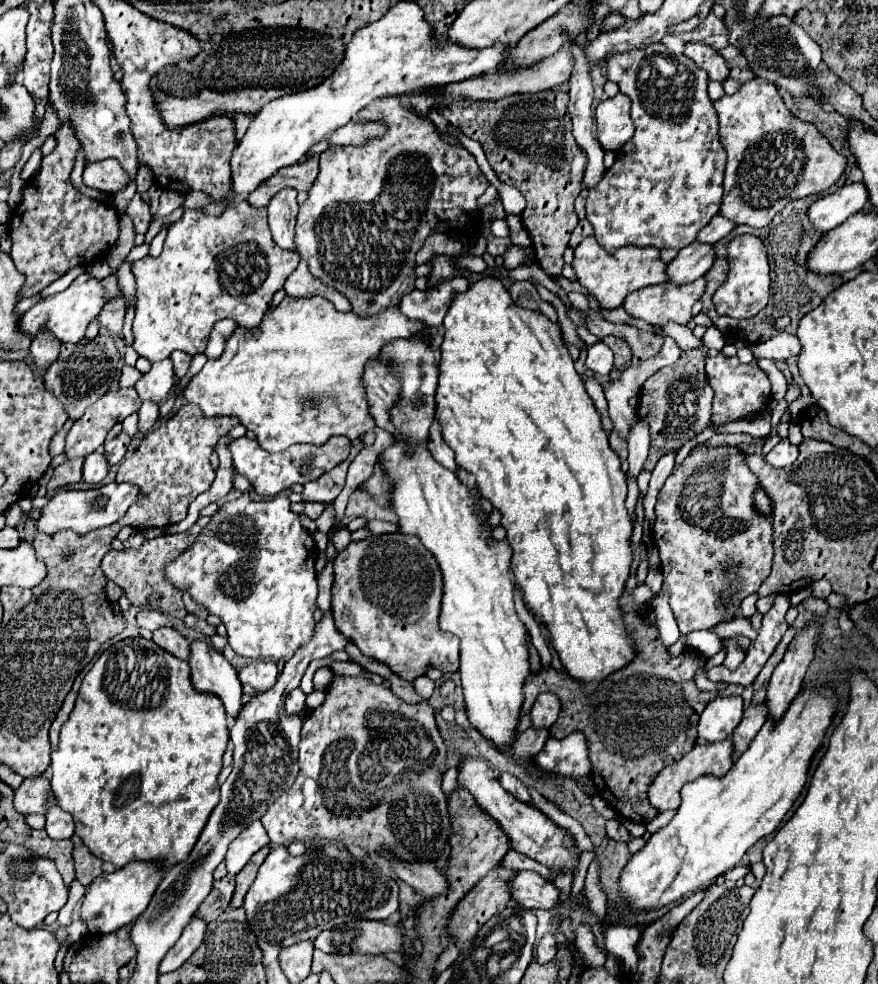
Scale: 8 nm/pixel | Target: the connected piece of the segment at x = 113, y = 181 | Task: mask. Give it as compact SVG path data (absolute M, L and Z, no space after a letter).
M104 159L100 163L92 163L92 167L84 169L84 183L98 191L116 195L116 193L124 191L124 187L130 183L130 177L122 169L122 165L116 163L116 159Z

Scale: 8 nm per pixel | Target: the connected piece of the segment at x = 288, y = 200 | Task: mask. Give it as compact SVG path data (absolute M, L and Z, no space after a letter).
M286 189L272 199L268 205L268 225L272 231L272 239L278 247L296 251L294 243L294 225L296 225L296 215L298 215L298 201L296 201L296 191Z

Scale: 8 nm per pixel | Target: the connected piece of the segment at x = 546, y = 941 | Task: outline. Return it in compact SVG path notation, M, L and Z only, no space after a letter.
M544 933L536 947L536 961L538 963L548 963L556 955L556 935L554 933Z

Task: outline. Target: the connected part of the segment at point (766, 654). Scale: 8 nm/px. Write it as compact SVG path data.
M776 595L772 609L762 617L762 627L758 631L758 637L750 643L742 665L733 671L726 669L724 665L712 667L708 671L708 679L714 683L722 681L722 683L736 683L742 687L752 685L758 673L762 671L764 663L774 653L776 645L780 643L784 631L788 629L788 623L784 619L788 607L790 607L788 595Z

